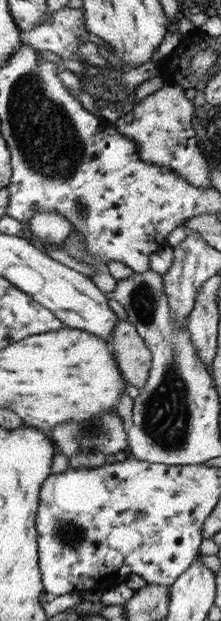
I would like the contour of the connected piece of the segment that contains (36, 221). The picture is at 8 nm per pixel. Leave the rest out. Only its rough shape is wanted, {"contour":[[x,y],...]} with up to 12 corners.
{"contour":[[35,212],[27,221],[32,236],[62,248],[71,224],[55,212]]}

